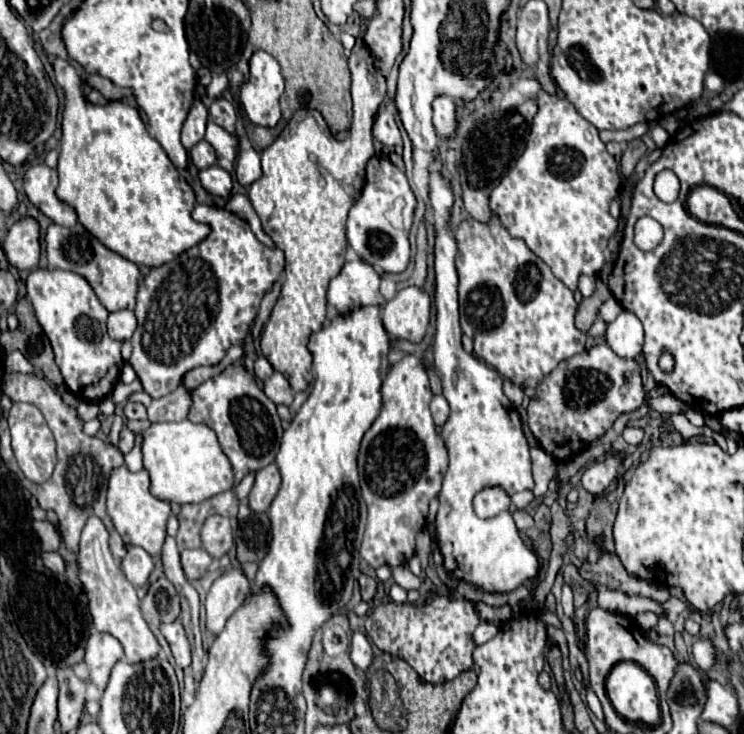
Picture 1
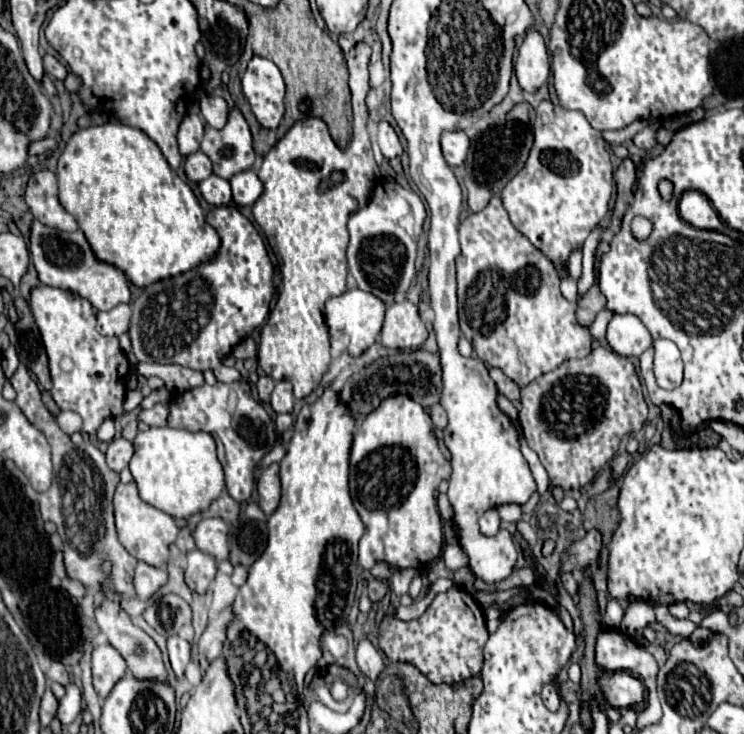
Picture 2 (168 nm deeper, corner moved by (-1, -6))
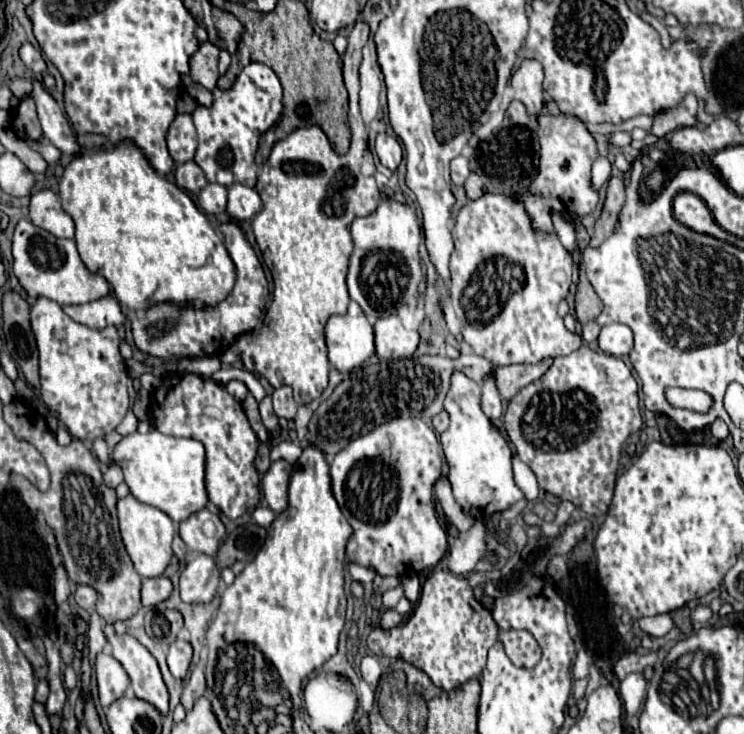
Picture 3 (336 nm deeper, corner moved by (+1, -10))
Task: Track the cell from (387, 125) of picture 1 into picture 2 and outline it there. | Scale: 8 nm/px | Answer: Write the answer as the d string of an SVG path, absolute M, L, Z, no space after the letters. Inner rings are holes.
M380 122L378 124L378 134L376 134L378 146L382 150L382 154L390 160L402 154L402 144L398 140L398 134L394 132L394 128L388 122Z

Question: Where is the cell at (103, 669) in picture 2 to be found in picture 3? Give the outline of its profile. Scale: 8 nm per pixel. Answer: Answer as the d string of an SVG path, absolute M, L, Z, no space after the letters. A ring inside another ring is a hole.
M104 652L96 656L96 678L98 678L98 694L102 708L108 708L116 698L124 696L126 688L130 686L128 674L124 674L120 662Z

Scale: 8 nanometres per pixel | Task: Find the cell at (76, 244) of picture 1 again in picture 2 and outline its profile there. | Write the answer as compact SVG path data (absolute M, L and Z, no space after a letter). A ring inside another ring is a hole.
M32 220L28 250L30 250L32 264L38 272L38 280L42 284L74 292L76 296L88 300L96 310L110 310L120 302L130 302L126 276L118 268L96 260L82 230L60 232L60 230L44 226L38 220Z

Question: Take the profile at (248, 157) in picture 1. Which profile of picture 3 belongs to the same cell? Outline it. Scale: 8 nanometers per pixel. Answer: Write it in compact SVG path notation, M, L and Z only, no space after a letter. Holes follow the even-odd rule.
M234 182L232 186L228 186L228 214L230 214L230 218L236 218L236 222L252 220L260 208L262 208L262 200L254 188L244 186L240 182Z

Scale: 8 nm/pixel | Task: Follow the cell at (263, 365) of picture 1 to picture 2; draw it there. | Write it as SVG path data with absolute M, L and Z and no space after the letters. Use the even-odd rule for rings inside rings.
M260 376L258 384L256 384L256 390L258 390L258 398L268 404L270 402L270 394L274 390L274 380L270 376Z

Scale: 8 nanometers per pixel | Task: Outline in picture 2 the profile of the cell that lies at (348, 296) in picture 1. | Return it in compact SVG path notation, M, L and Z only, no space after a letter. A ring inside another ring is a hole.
M356 288L356 290L344 292L342 296L330 298L326 302L324 316L326 316L330 336L336 340L342 340L346 344L350 356L360 356L366 348L370 348L374 344L376 336L380 334L380 328L384 322L384 310L386 310L386 306L382 300L378 300L370 292L362 292Z

